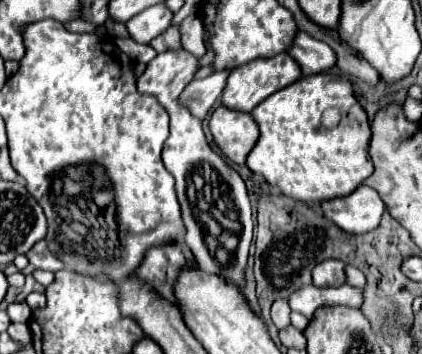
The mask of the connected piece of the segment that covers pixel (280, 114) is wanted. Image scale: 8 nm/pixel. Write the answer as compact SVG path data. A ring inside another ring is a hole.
M327 73L301 77L279 95L267 99L267 103L261 103L251 115L259 125L261 137L247 157L247 167L277 185L287 197L297 201L343 197L353 193L373 173L369 157L371 127L345 77L337 79ZM329 107L339 109L341 119L349 119L351 125L341 121L333 129L323 127L321 115Z

